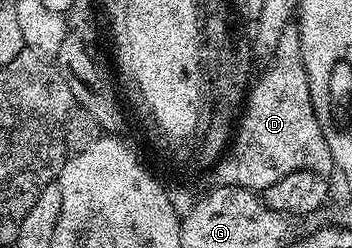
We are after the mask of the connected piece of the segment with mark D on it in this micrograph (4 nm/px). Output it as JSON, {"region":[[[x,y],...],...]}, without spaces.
{"region":[[[290,25],[280,36],[280,42],[276,44],[274,53],[270,55],[265,66],[262,79],[249,87],[248,97],[232,138],[234,170],[238,173],[237,185],[243,186],[245,190],[265,192],[272,188],[272,184],[276,184],[276,180],[284,180],[284,176],[289,176],[291,172],[307,170],[327,176],[333,175],[336,167],[332,148],[328,148],[328,140],[324,140],[320,120],[316,120],[316,112],[312,108],[312,92],[308,88],[308,72],[304,68],[297,25]]]}

